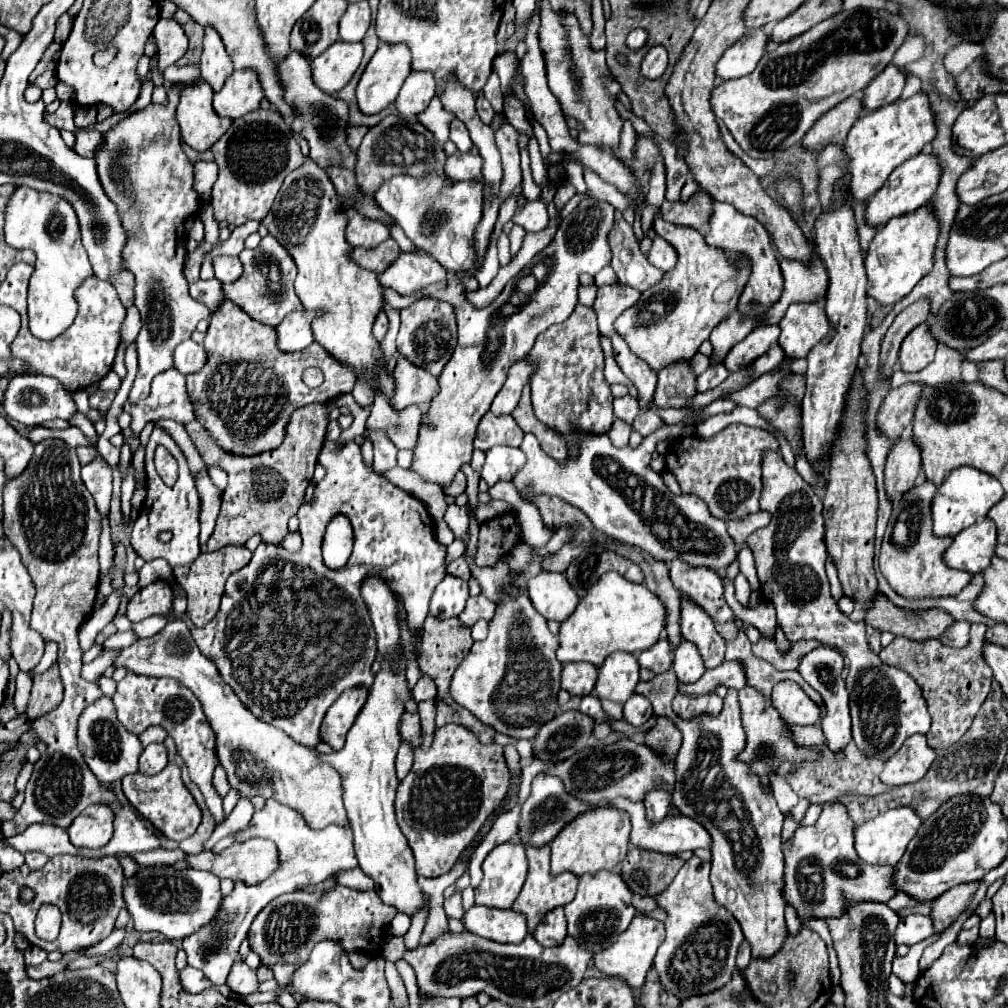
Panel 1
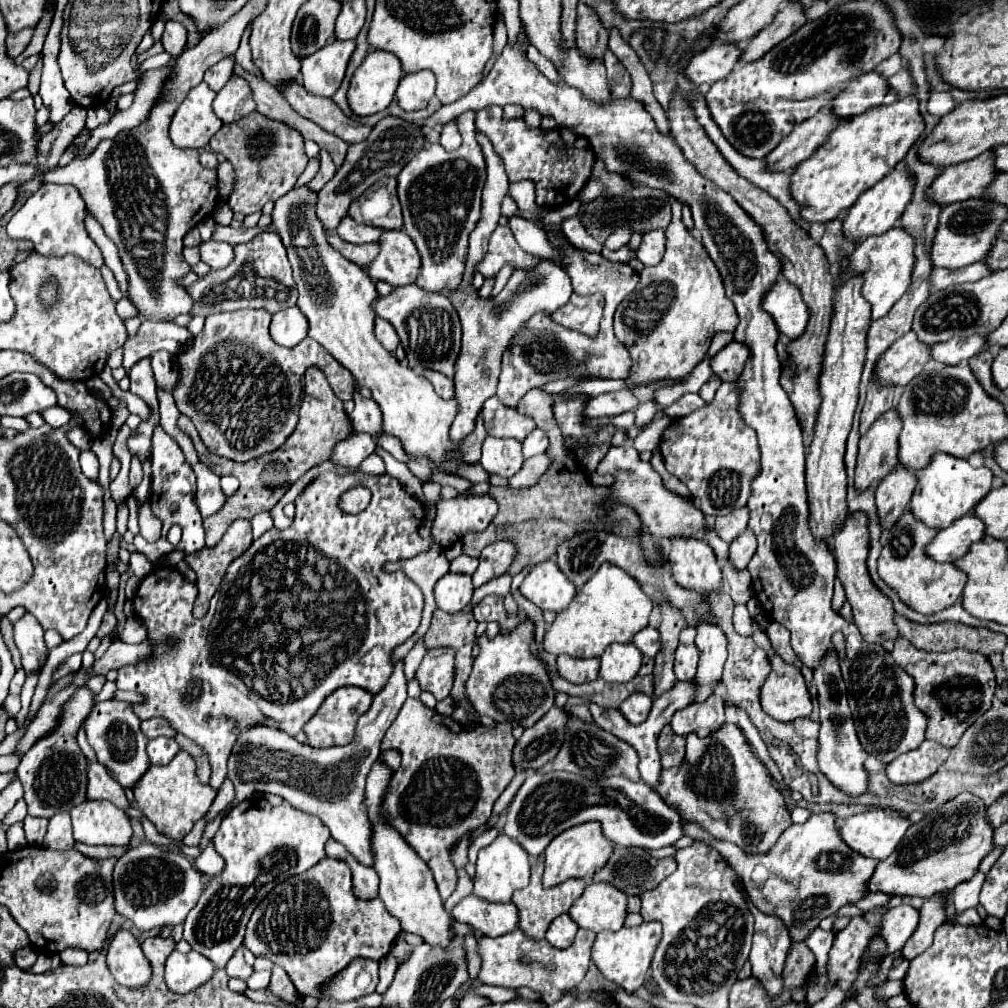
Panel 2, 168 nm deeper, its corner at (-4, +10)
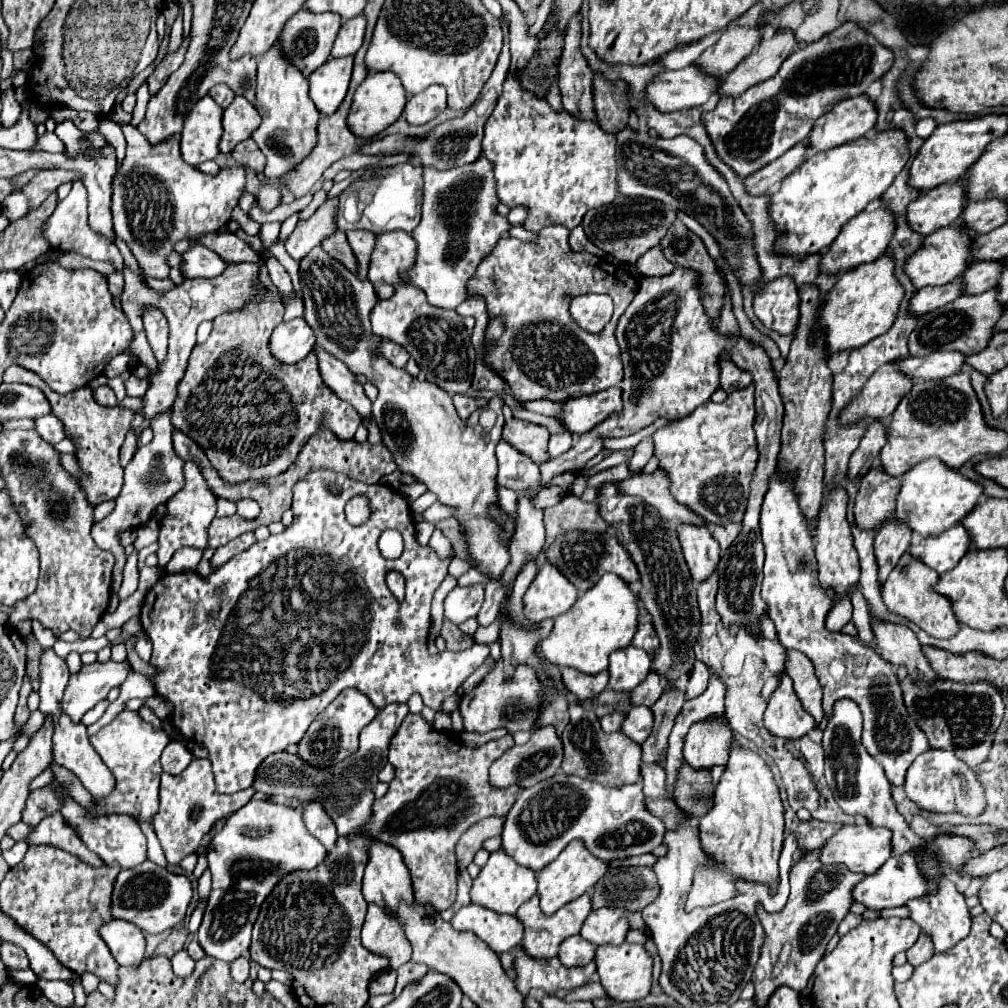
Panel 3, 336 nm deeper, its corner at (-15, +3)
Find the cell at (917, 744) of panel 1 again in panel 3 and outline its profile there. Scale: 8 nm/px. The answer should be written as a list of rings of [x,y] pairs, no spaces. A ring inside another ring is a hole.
[[[927,750],[915,760],[915,764],[911,764],[907,770],[905,792],[919,808],[929,812],[959,812],[963,816],[977,818],[987,806],[983,786],[975,778],[973,770],[955,758],[955,754],[947,754],[943,750]]]

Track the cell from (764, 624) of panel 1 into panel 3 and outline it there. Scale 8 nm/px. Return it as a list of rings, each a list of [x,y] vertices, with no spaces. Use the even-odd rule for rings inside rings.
[[[787,650],[789,658],[787,658],[787,676],[793,680],[793,688],[795,694],[799,696],[803,708],[815,718],[815,724],[819,726],[823,720],[823,708],[821,708],[821,684],[817,682],[815,670],[811,660],[807,660],[807,656],[803,656],[797,650]]]

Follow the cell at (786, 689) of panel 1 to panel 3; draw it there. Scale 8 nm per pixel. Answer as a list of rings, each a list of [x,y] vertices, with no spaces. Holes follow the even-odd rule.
[[[783,676],[777,690],[771,694],[763,726],[769,730],[769,734],[787,740],[797,740],[815,728],[815,720],[799,704],[789,676]]]

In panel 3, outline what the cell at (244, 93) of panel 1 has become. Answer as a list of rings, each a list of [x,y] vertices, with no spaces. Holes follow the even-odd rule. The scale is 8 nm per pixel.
[[[235,96],[235,100],[223,112],[223,130],[225,132],[219,140],[219,152],[229,154],[239,142],[247,140],[259,124],[261,124],[261,116],[253,108],[253,104],[243,96]]]

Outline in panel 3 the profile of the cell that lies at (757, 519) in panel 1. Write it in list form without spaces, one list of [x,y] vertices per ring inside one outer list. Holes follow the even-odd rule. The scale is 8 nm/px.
[[[727,524],[727,526],[711,526],[711,536],[719,542],[721,550],[727,550],[729,544],[735,540],[735,536],[739,534],[741,524]]]

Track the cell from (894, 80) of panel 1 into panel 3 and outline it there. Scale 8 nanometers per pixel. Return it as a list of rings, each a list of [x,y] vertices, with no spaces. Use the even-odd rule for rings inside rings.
[[[855,96],[841,100],[827,114],[815,120],[811,136],[807,136],[807,146],[813,152],[825,152],[857,140],[873,130],[877,120],[877,110],[865,96]]]

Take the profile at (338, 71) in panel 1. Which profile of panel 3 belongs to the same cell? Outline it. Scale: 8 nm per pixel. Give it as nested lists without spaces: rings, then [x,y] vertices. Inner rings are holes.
[[[353,56],[331,58],[309,76],[309,98],[321,114],[333,114],[343,102],[351,80]]]

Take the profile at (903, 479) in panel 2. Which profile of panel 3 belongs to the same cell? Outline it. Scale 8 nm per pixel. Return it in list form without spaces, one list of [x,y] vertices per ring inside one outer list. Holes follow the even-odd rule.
[[[887,520],[875,534],[875,558],[879,564],[879,584],[887,580],[891,568],[899,562],[903,552],[907,552],[911,544],[911,530],[905,524],[897,524],[895,520]]]

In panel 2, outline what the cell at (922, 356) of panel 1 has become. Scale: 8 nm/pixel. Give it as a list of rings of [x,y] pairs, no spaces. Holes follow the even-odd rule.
[[[908,331],[904,337],[894,341],[878,359],[876,371],[880,383],[888,385],[906,385],[910,379],[920,375],[926,363],[932,359],[928,357],[932,345],[922,343],[916,333]]]

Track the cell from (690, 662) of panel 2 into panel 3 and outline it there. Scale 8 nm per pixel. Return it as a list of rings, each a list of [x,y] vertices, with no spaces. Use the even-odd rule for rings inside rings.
[[[697,660],[695,666],[693,666],[693,672],[689,676],[689,684],[687,684],[685,696],[687,698],[695,698],[695,696],[703,694],[705,688],[707,688],[707,684],[709,684],[709,676],[711,676],[709,668],[701,660]]]

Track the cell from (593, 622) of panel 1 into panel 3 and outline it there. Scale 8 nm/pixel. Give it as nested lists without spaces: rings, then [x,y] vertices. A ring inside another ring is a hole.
[[[615,574],[601,576],[601,580],[599,580],[599,584],[595,584],[595,588],[589,588],[581,598],[577,598],[577,602],[563,616],[555,618],[555,626],[553,626],[551,634],[541,642],[541,654],[545,656],[545,660],[549,660],[555,666],[575,668],[585,674],[599,674],[601,670],[607,670],[611,652],[631,644],[631,640],[637,632],[637,614],[639,612],[637,612],[635,594],[627,588],[627,584],[623,580],[619,580],[619,576],[615,576]]]

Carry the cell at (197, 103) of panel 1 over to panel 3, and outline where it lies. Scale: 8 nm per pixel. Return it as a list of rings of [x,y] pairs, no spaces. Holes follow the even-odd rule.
[[[203,96],[191,108],[181,132],[181,156],[187,164],[199,166],[219,154],[217,144],[223,134],[221,114],[223,108],[211,96]]]

